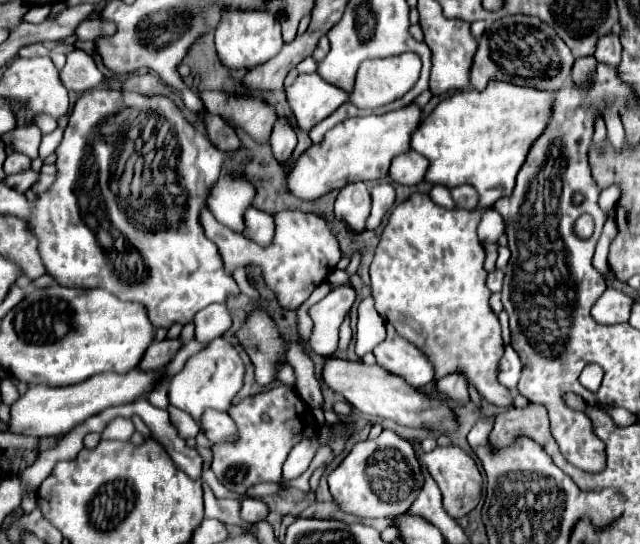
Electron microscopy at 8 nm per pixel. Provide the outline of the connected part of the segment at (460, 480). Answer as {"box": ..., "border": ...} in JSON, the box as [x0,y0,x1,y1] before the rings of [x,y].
{"box":[418,445,482,519],"border":[[[450,445],[450,447],[436,447],[430,453],[424,453],[418,449],[418,459],[422,461],[422,465],[426,465],[430,477],[438,483],[444,499],[444,509],[448,515],[452,515],[454,519],[460,519],[478,505],[482,495],[482,475],[468,453],[464,453],[456,445]]]}

